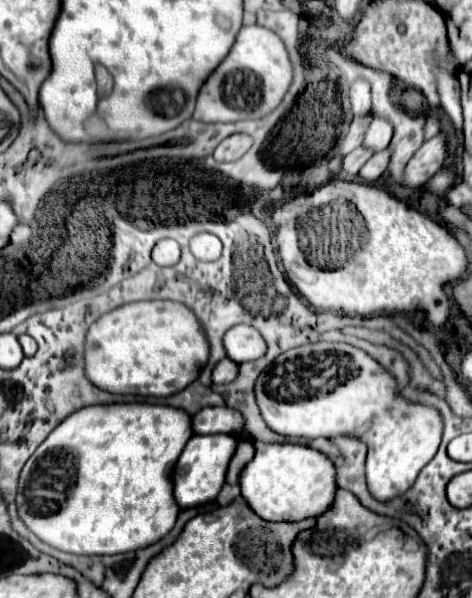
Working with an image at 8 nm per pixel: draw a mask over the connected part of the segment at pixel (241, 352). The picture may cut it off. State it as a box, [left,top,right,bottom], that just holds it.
[223,325,265,363]

